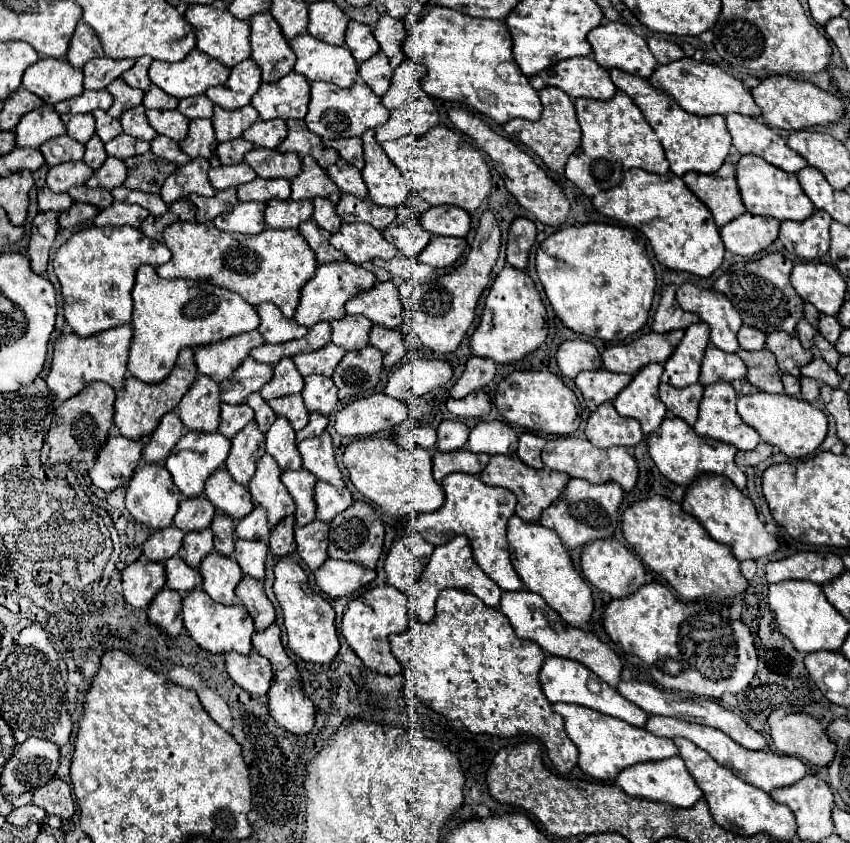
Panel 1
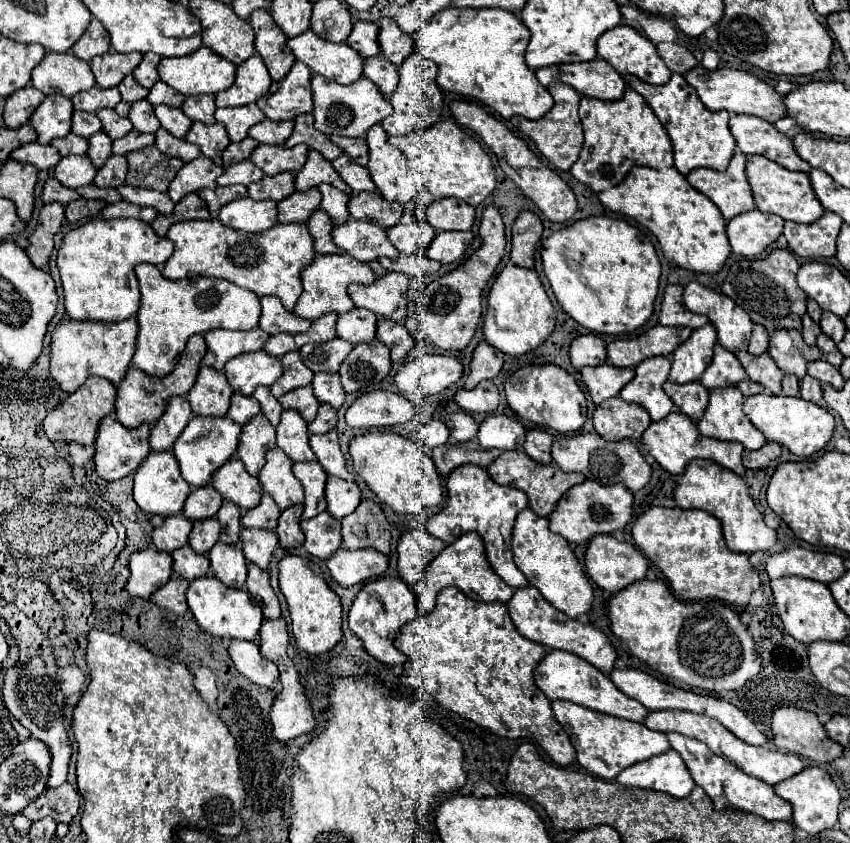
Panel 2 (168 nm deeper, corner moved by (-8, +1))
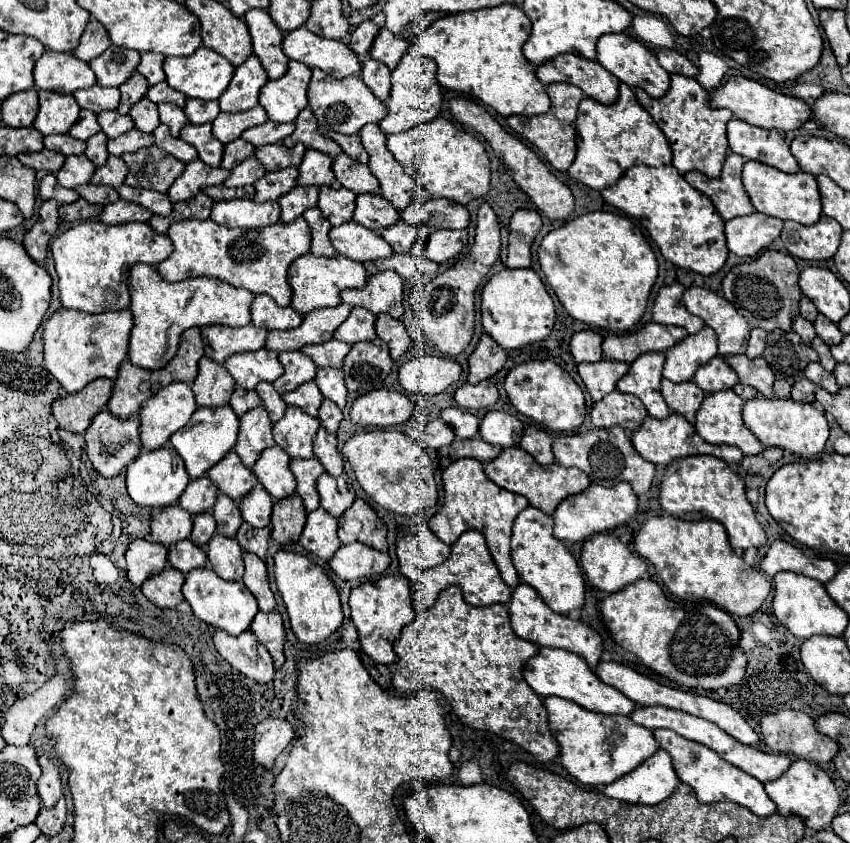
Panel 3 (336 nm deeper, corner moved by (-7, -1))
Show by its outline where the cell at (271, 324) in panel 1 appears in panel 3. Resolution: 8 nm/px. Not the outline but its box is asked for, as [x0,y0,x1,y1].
[251,294,303,330]

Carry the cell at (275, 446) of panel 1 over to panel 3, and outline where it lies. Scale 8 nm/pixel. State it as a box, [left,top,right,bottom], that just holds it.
[273,406,319,458]

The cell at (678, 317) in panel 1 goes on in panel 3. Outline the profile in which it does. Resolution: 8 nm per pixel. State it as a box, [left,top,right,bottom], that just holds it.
[653,282,705,334]

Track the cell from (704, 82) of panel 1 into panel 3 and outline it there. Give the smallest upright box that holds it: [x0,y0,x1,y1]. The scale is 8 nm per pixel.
[711,76,813,132]

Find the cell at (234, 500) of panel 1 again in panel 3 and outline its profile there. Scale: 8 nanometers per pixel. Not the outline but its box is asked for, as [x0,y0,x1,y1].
[207,450,259,502]

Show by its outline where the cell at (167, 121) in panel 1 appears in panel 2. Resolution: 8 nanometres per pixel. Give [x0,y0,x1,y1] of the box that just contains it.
[154,106,192,138]

